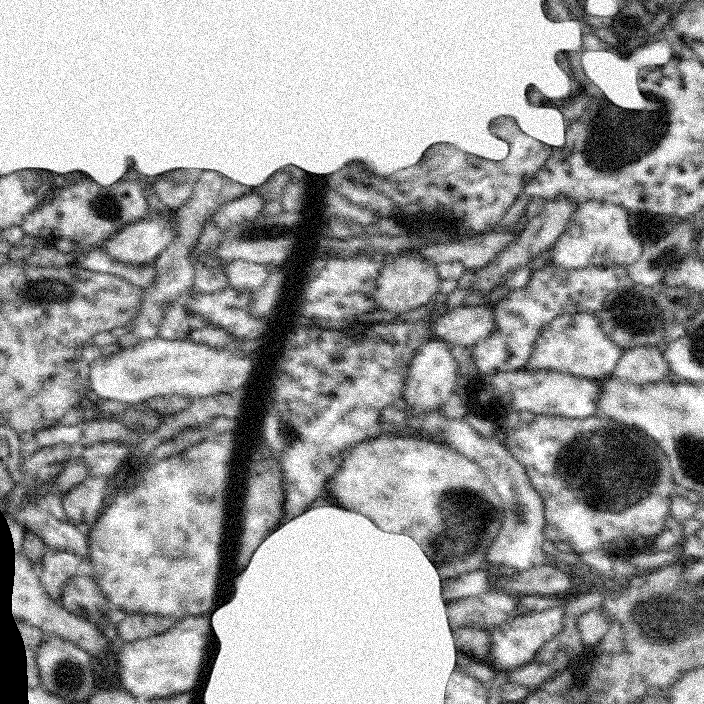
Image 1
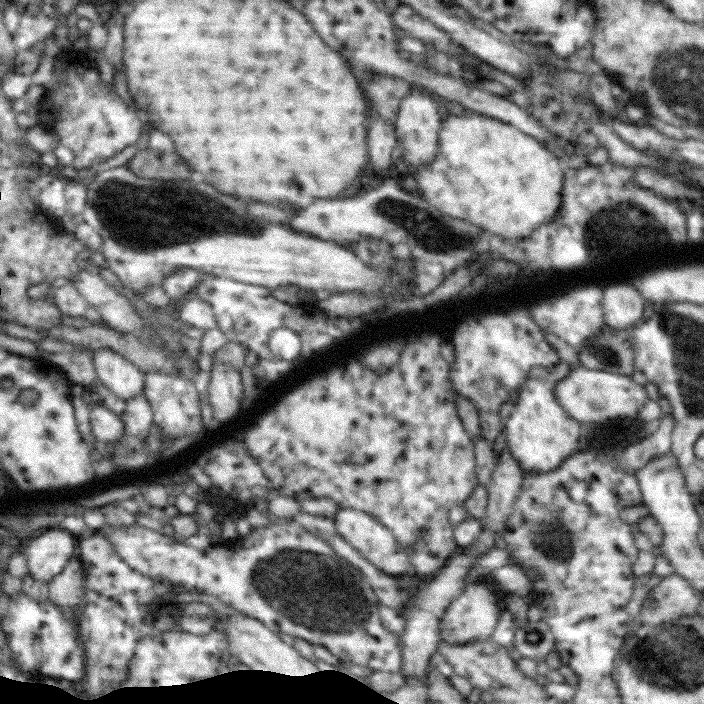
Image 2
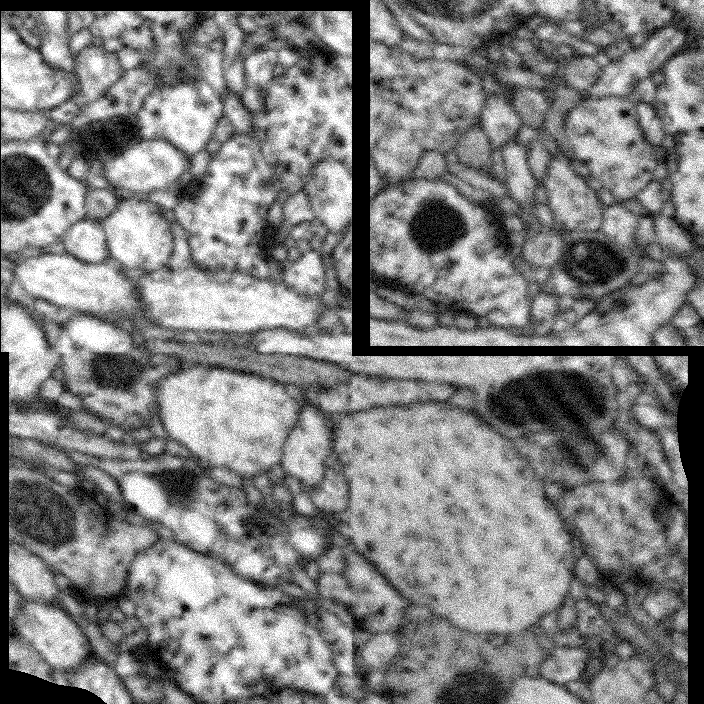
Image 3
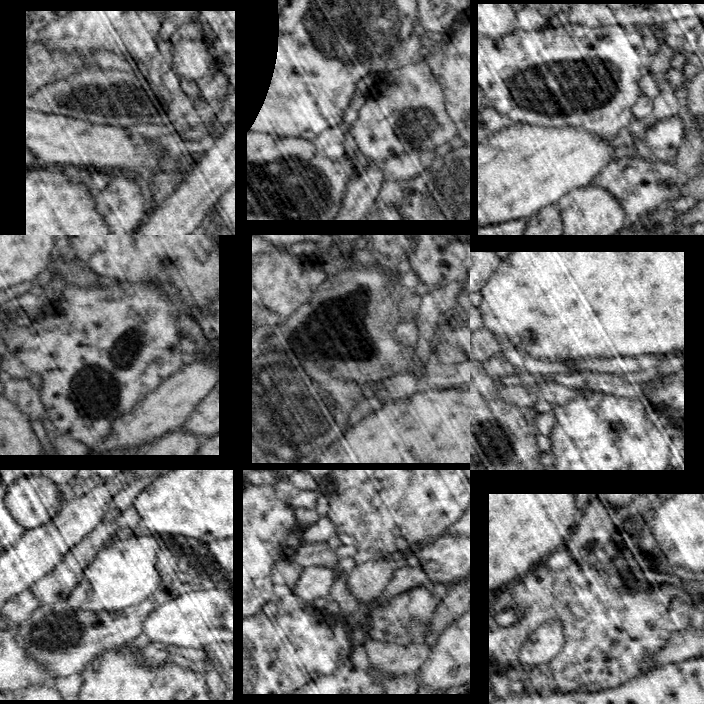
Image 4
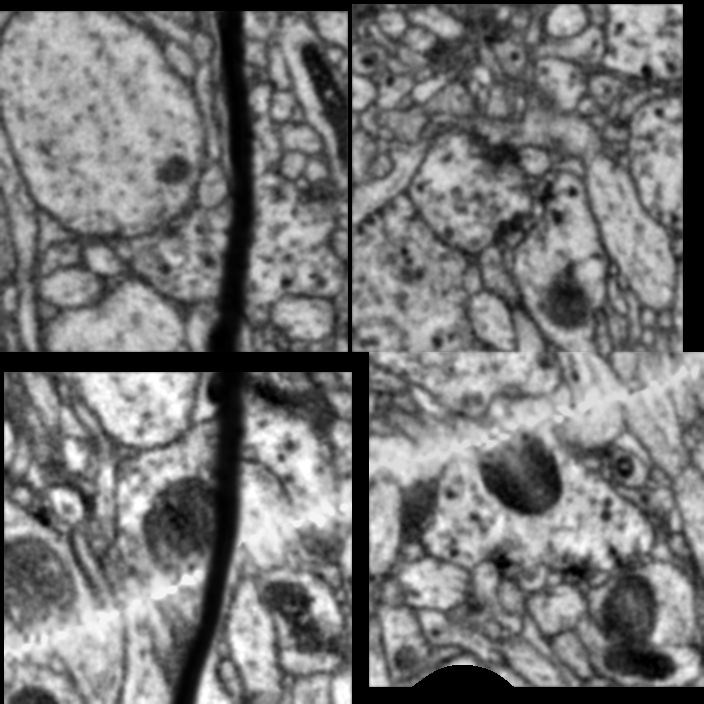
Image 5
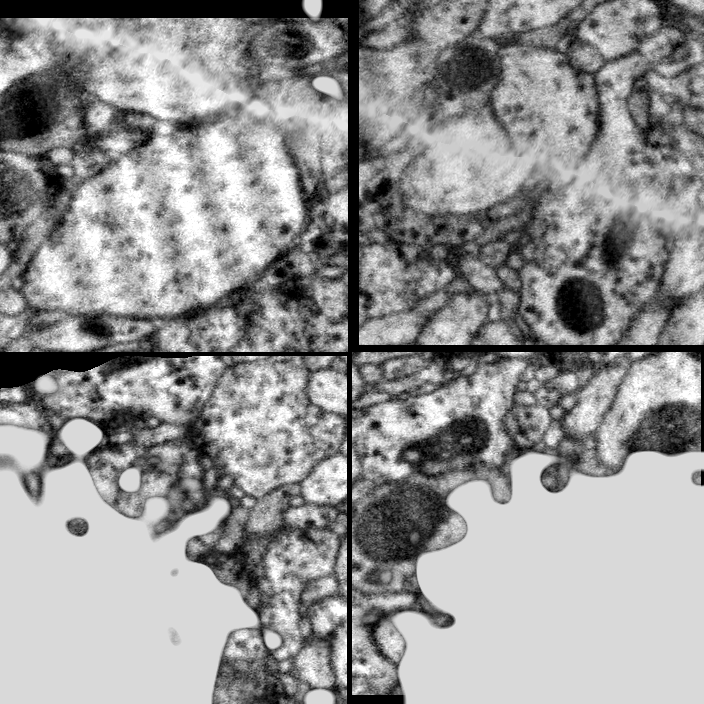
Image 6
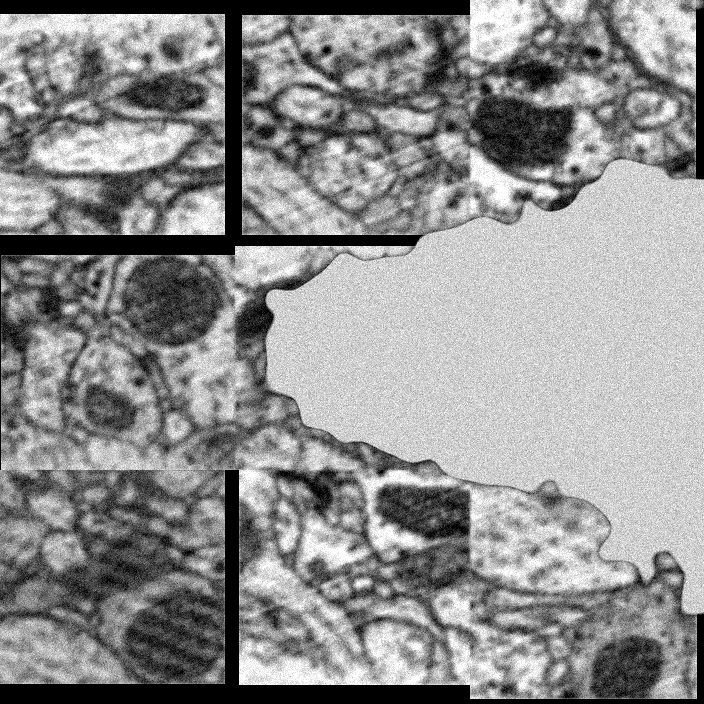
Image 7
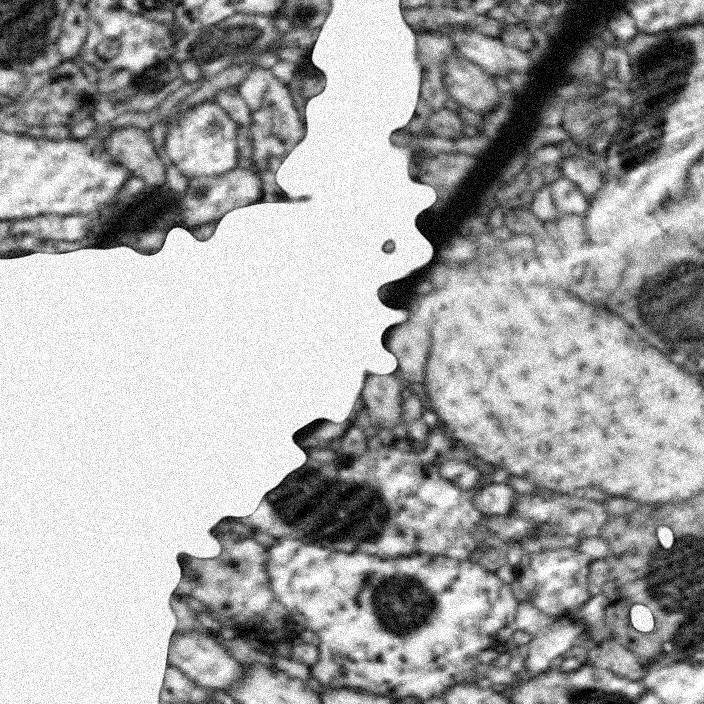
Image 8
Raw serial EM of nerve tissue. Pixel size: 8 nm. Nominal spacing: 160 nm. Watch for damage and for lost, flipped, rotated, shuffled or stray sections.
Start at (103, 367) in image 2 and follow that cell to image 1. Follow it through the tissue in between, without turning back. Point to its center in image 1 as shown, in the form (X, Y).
(138, 245)

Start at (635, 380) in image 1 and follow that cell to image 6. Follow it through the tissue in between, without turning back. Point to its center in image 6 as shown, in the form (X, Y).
(617, 26)

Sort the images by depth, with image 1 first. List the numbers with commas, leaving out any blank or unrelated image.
1, 5, 2, 3, 8, 7, 4, 6

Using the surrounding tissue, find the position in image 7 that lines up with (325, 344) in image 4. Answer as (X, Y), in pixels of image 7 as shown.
(146, 576)

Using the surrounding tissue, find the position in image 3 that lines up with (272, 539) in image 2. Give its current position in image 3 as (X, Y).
(474, 21)

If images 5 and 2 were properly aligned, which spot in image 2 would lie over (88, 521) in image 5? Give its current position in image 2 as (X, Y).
(632, 139)

